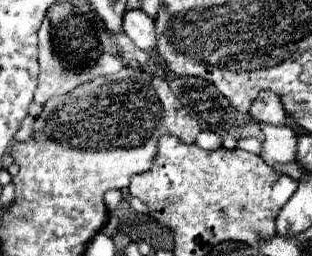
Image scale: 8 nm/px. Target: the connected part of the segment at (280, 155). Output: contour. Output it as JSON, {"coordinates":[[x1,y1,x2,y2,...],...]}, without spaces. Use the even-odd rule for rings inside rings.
{"coordinates":[[263,127,263,159,267,163,287,163,295,155,295,131,291,127]]}

